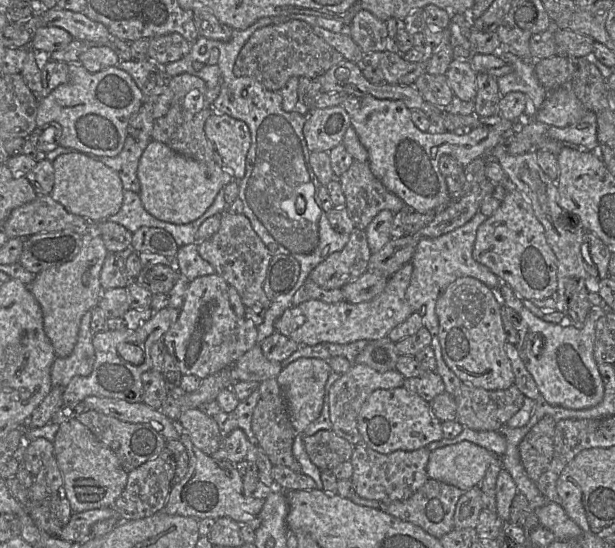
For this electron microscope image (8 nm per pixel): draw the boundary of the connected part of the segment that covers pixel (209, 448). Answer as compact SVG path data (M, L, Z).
M199 408L189 409L181 414L179 422L195 445L207 455L212 455L221 444L217 422Z

